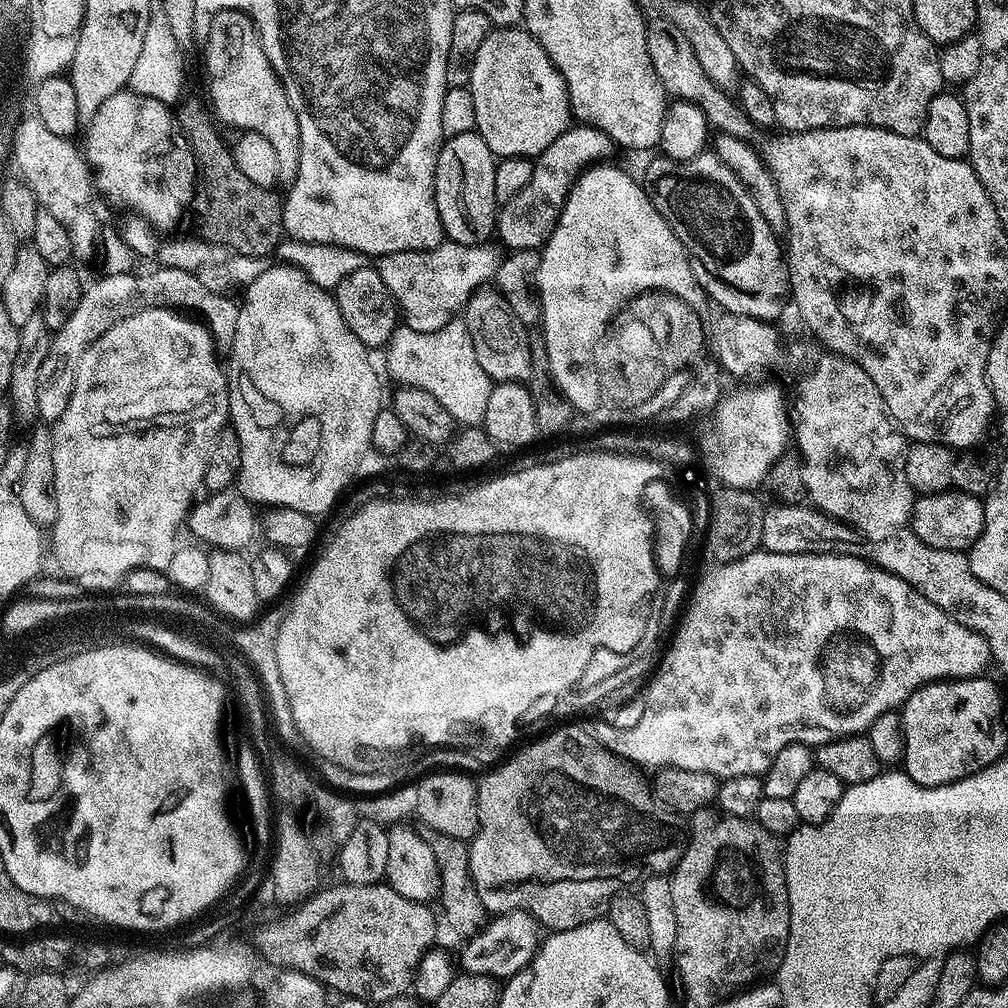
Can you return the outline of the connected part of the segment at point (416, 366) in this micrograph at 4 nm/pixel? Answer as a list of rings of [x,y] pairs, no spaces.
[[[455,318],[442,326],[434,333],[419,333],[405,326],[397,326],[392,331],[392,337],[388,339],[386,353],[388,352],[388,372],[394,379],[400,380],[401,385],[409,388],[421,388],[434,398],[452,415],[453,421],[460,426],[480,426],[484,423],[486,414],[486,401],[494,387],[494,382],[478,366],[478,354],[474,354],[474,342],[470,342],[470,330],[466,327],[463,319]]]

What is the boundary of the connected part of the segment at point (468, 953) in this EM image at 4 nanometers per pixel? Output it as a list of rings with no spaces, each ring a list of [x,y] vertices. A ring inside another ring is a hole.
[[[501,912],[493,915],[479,932],[463,941],[460,964],[464,968],[461,969],[469,976],[513,976],[535,958],[541,939],[542,925],[529,912]]]

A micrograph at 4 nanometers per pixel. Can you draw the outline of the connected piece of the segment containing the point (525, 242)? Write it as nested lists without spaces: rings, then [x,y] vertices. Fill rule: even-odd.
[[[569,126],[558,138],[554,138],[554,142],[550,142],[550,146],[546,146],[546,150],[532,160],[534,174],[530,174],[530,182],[526,182],[525,188],[515,198],[510,198],[510,202],[499,205],[495,235],[498,240],[500,236],[505,249],[514,252],[543,249],[580,173],[597,162],[607,161],[612,151],[614,145],[611,138],[597,128]]]

